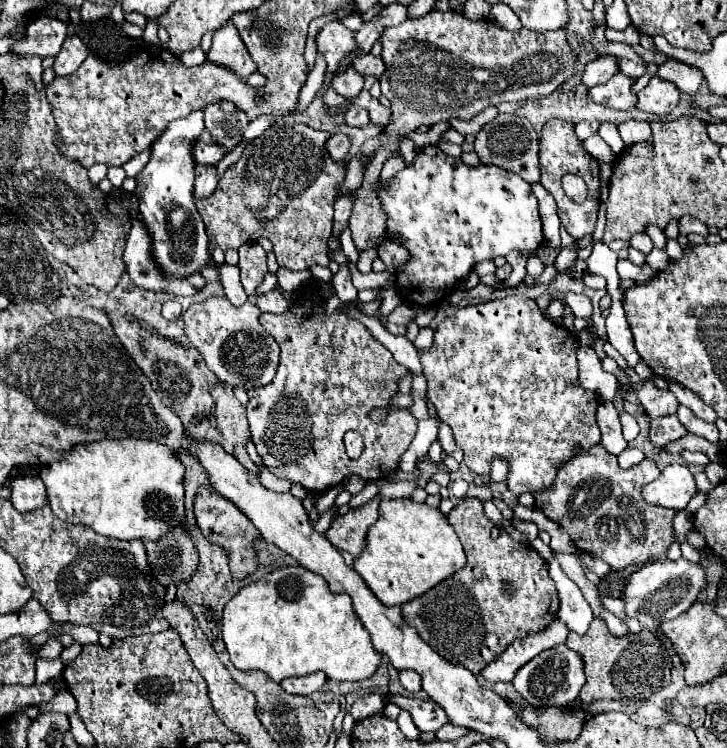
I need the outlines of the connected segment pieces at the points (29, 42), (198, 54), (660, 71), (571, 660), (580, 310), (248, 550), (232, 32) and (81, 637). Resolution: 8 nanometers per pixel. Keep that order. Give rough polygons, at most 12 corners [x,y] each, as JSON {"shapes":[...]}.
{"shapes":[[[39,15],[15,55],[55,57],[67,37],[57,17]],[[201,47],[185,51],[179,61],[186,67],[195,67],[205,61]],[[671,57],[655,77],[671,81],[679,91],[695,95],[703,77],[697,69]],[[567,645],[533,657],[513,677],[533,707],[571,705],[585,685]],[[567,293],[565,303],[575,317],[591,325],[591,301],[585,295]],[[195,495],[195,519],[229,555],[233,577],[257,571],[261,533],[223,495]],[[231,23],[213,33],[207,61],[241,81],[257,71]],[[87,627],[55,629],[67,633],[81,645],[99,643],[99,635]]]}

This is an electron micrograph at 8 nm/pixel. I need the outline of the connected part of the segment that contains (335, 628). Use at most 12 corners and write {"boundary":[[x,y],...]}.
{"boundary":[[301,565],[223,609],[235,669],[361,681],[381,663],[347,593]]}

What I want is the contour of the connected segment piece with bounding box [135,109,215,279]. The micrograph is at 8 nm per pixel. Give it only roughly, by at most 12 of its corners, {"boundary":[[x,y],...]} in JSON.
{"boundary":[[203,111],[175,119],[137,179],[167,279],[213,267],[191,197]]}

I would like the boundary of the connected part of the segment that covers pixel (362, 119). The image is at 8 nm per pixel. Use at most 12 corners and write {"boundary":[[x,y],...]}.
{"boundary":[[349,107],[347,125],[363,127],[369,123],[367,109]]}

